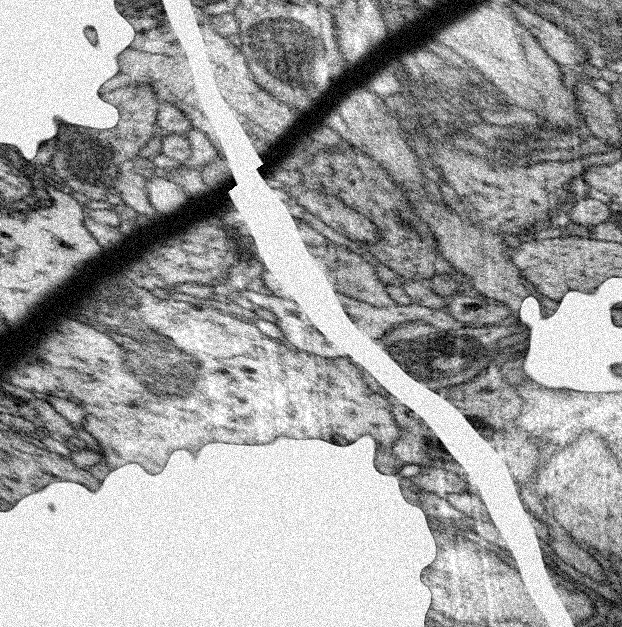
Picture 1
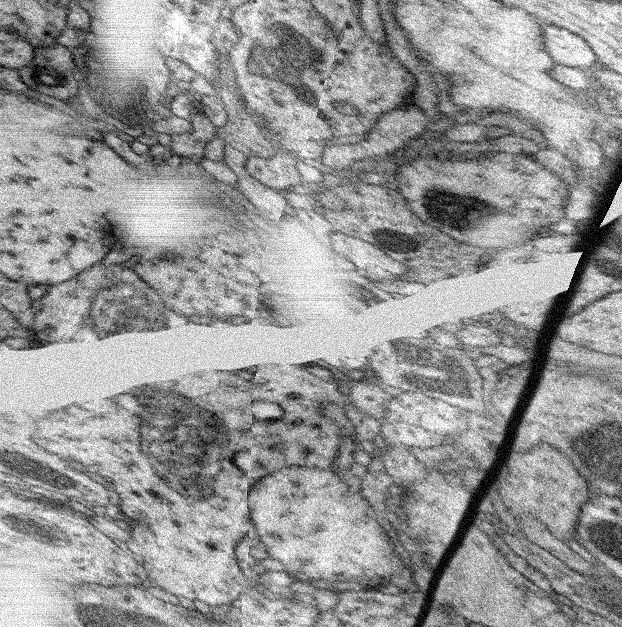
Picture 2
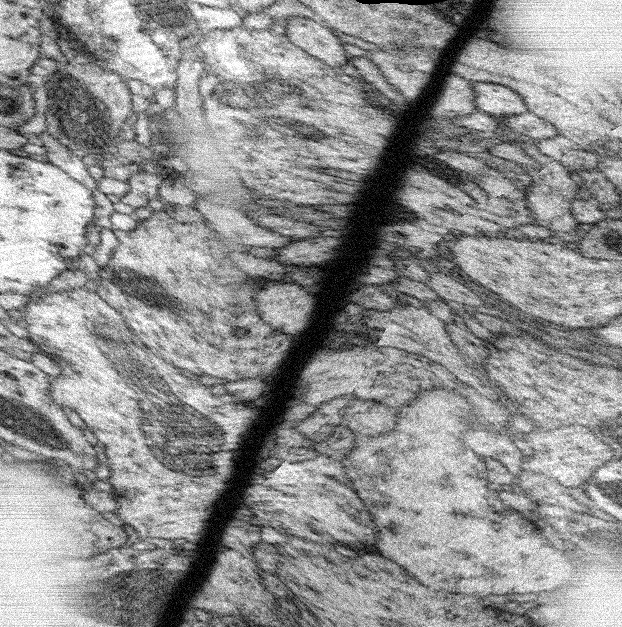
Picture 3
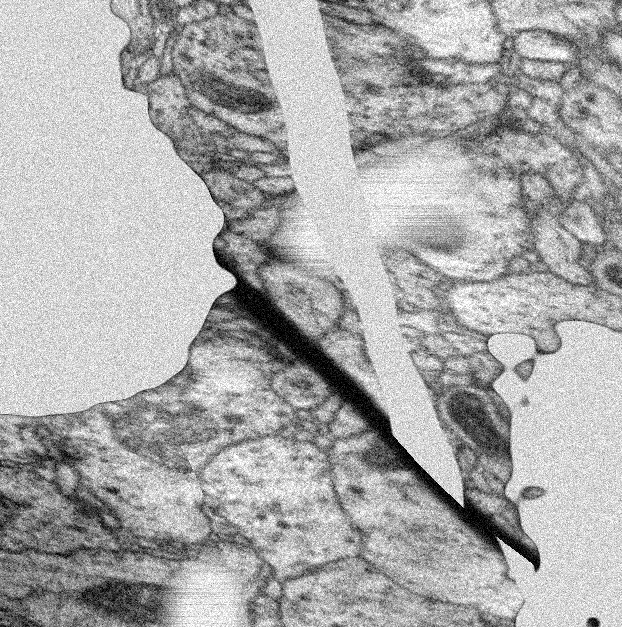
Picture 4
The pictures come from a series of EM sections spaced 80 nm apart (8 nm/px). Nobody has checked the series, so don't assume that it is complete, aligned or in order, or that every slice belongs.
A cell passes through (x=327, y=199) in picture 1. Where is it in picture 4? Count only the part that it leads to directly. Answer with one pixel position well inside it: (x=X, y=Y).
(x=309, y=304)

